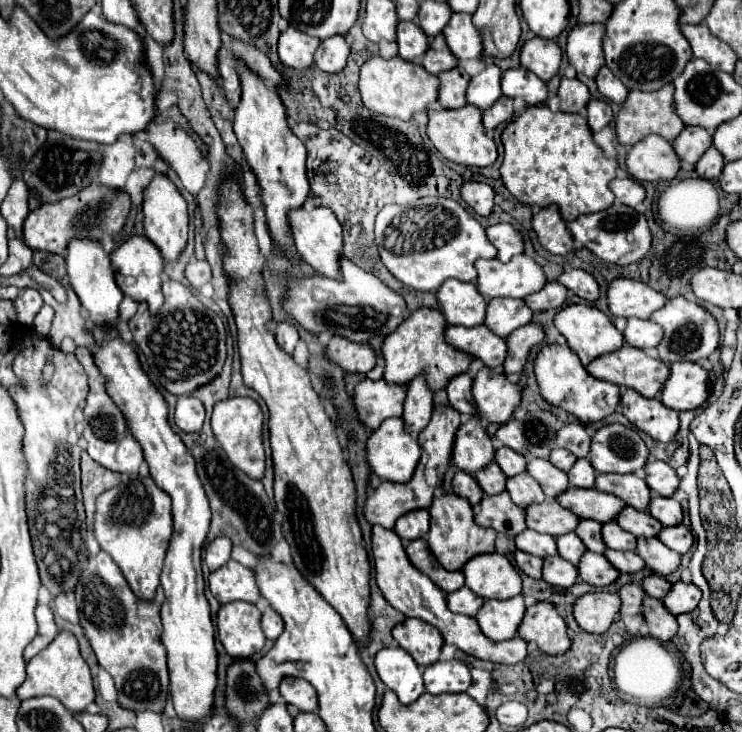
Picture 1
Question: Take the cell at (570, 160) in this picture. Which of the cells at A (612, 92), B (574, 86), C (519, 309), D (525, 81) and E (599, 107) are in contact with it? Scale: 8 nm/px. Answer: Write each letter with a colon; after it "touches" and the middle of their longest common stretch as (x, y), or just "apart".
A: apart
B: touches (571, 112)
C: apart
D: touches (536, 105)
E: touches (587, 123)

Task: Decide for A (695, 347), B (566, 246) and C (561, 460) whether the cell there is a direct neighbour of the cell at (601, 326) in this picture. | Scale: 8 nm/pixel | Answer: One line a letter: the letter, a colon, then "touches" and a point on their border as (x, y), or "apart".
A: apart
B: apart
C: apart

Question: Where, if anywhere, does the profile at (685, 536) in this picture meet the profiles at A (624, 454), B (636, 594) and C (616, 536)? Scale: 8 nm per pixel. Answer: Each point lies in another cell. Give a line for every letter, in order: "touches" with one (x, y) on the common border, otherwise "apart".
A: apart
B: apart
C: apart

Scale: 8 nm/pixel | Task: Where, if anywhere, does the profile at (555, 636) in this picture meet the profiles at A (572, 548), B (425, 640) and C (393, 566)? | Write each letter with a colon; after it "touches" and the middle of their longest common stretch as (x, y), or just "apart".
A: apart
B: apart
C: touches (523, 639)

